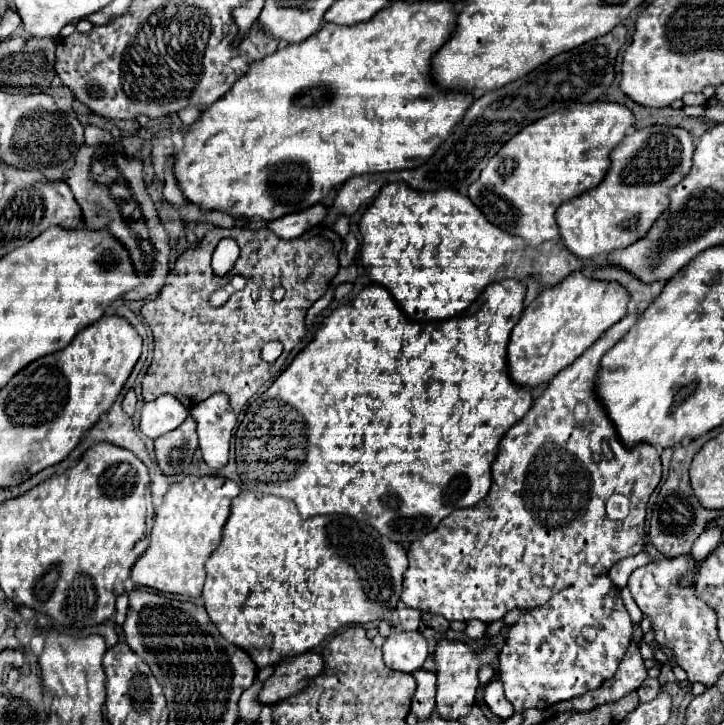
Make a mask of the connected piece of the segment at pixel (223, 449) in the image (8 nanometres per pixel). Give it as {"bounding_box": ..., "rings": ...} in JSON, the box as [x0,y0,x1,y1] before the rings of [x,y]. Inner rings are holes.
{"bounding_box":[191,394,237,468],"rings":[[[215,394],[197,404],[191,414],[197,420],[199,448],[209,468],[223,468],[229,456],[231,432],[237,424],[237,414],[229,404],[229,396]]]}

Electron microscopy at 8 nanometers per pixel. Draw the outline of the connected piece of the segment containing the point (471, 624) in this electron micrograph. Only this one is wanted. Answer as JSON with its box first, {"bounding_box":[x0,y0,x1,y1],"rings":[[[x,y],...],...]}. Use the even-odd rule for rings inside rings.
{"bounding_box":[465,620,487,640],"rings":[[[470,620],[466,622],[465,634],[471,640],[482,639],[485,635],[487,624],[479,620]]]}

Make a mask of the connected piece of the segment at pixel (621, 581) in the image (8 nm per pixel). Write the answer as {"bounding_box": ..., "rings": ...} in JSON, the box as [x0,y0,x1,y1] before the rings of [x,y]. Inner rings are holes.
{"bounding_box":[609,552,649,588],"rings":[[[639,552],[637,556],[619,560],[619,562],[609,570],[609,578],[611,578],[611,582],[613,582],[617,588],[625,588],[629,574],[631,574],[635,568],[639,568],[639,566],[645,566],[647,562],[649,562],[649,556],[647,556],[645,552]]]}

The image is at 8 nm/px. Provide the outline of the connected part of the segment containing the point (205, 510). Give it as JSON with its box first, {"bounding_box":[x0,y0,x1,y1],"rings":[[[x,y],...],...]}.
{"bounding_box":[131,476,241,598],"rings":[[[185,476],[181,482],[171,484],[163,498],[163,504],[155,512],[155,524],[151,530],[149,548],[141,554],[141,558],[135,562],[135,566],[131,570],[133,582],[137,582],[139,586],[157,588],[161,592],[183,594],[183,596],[191,596],[191,598],[201,596],[201,588],[205,582],[203,564],[205,564],[207,556],[217,548],[217,544],[221,540],[221,530],[229,516],[229,504],[239,492],[241,492],[241,488],[237,482],[233,482],[229,478],[221,478],[221,476],[201,476],[201,478]]]}

